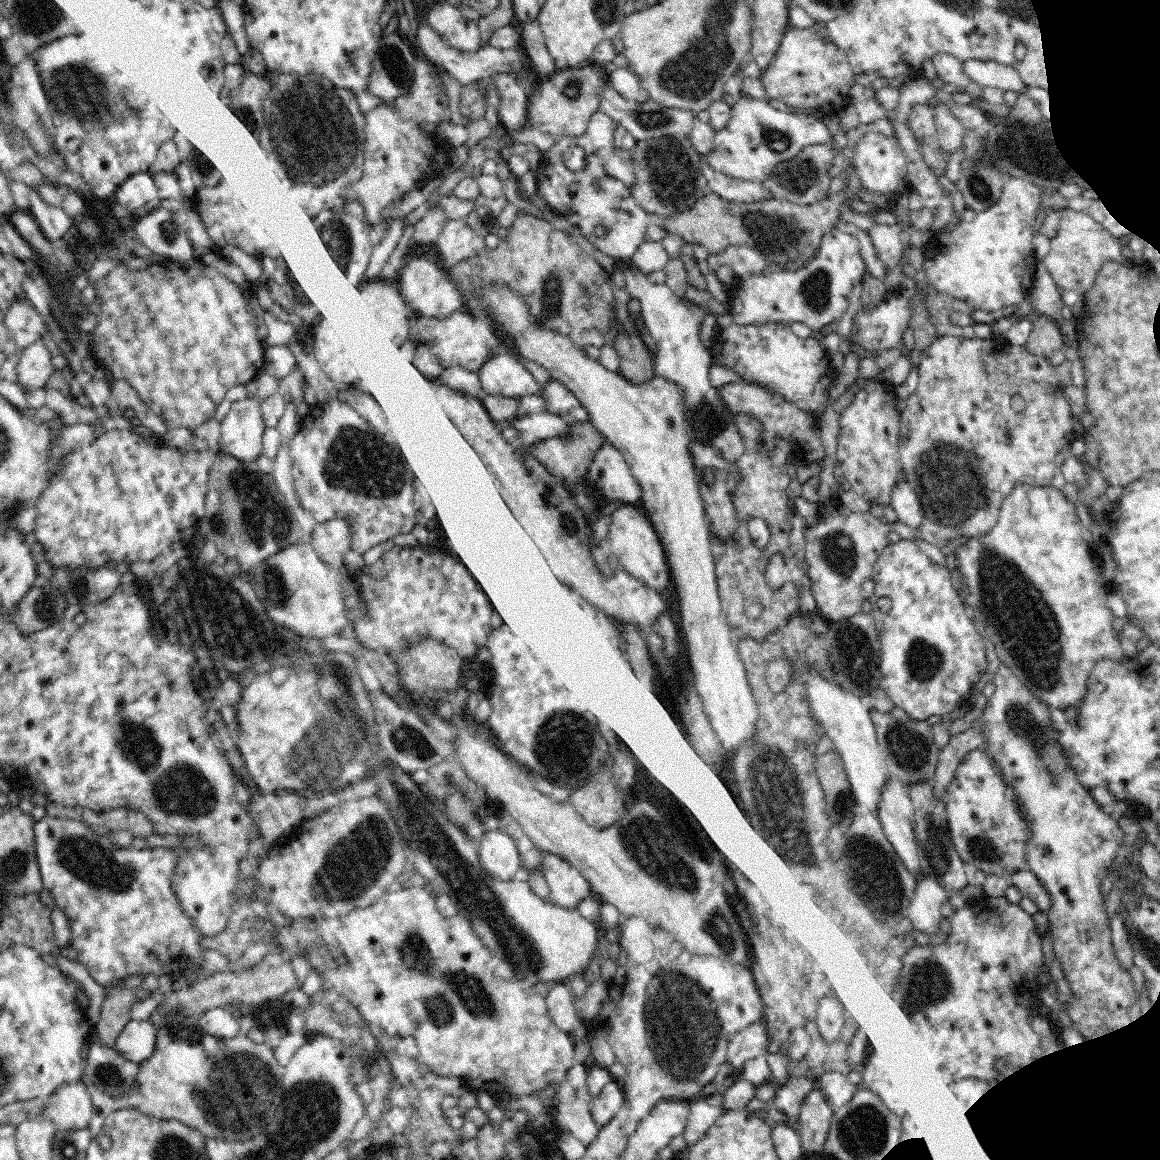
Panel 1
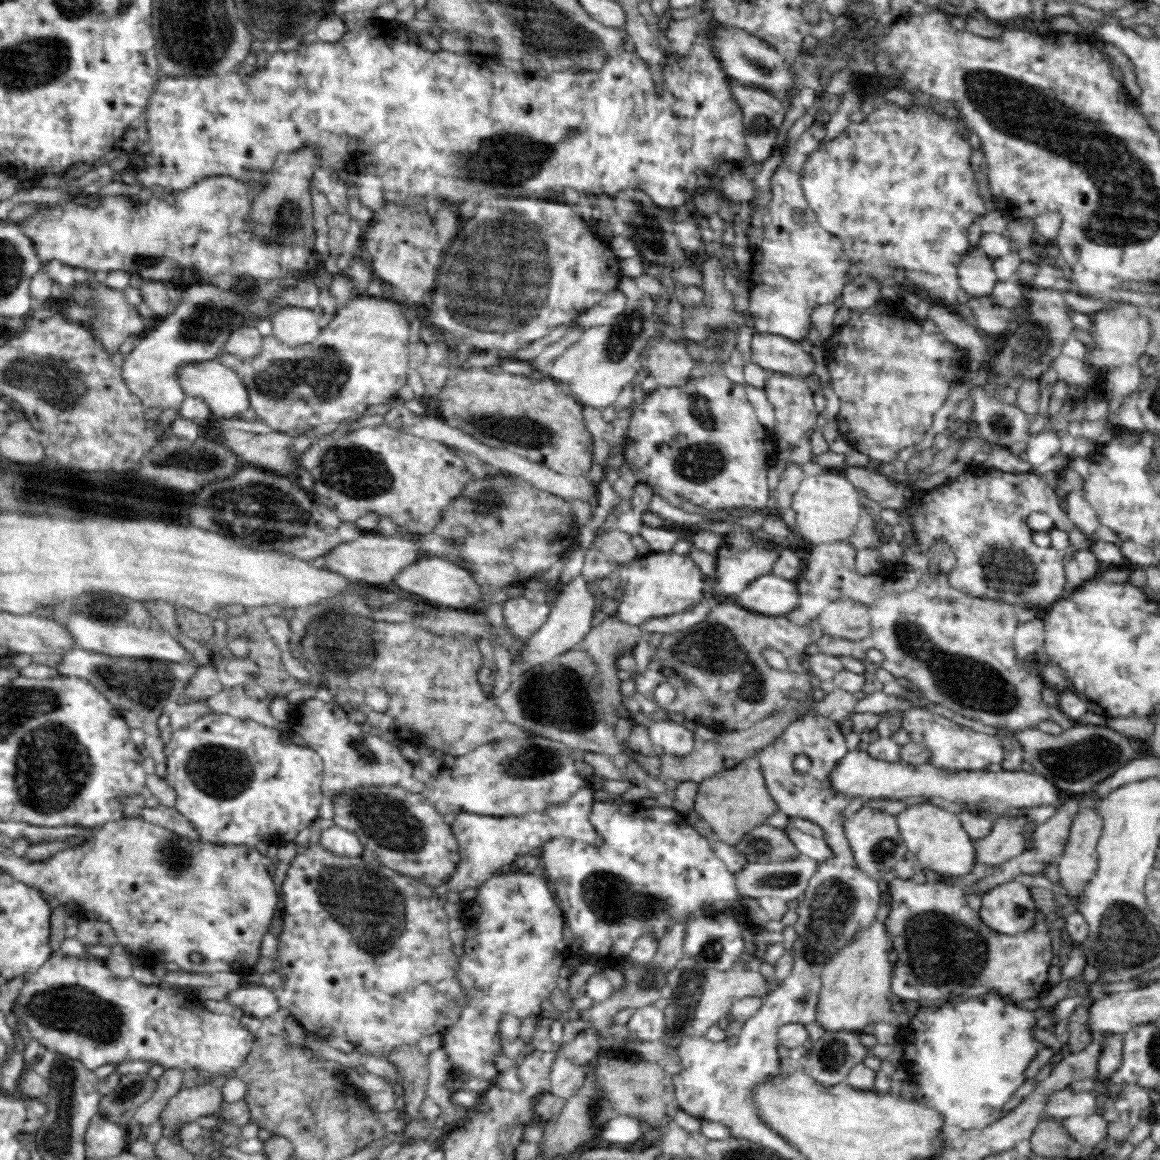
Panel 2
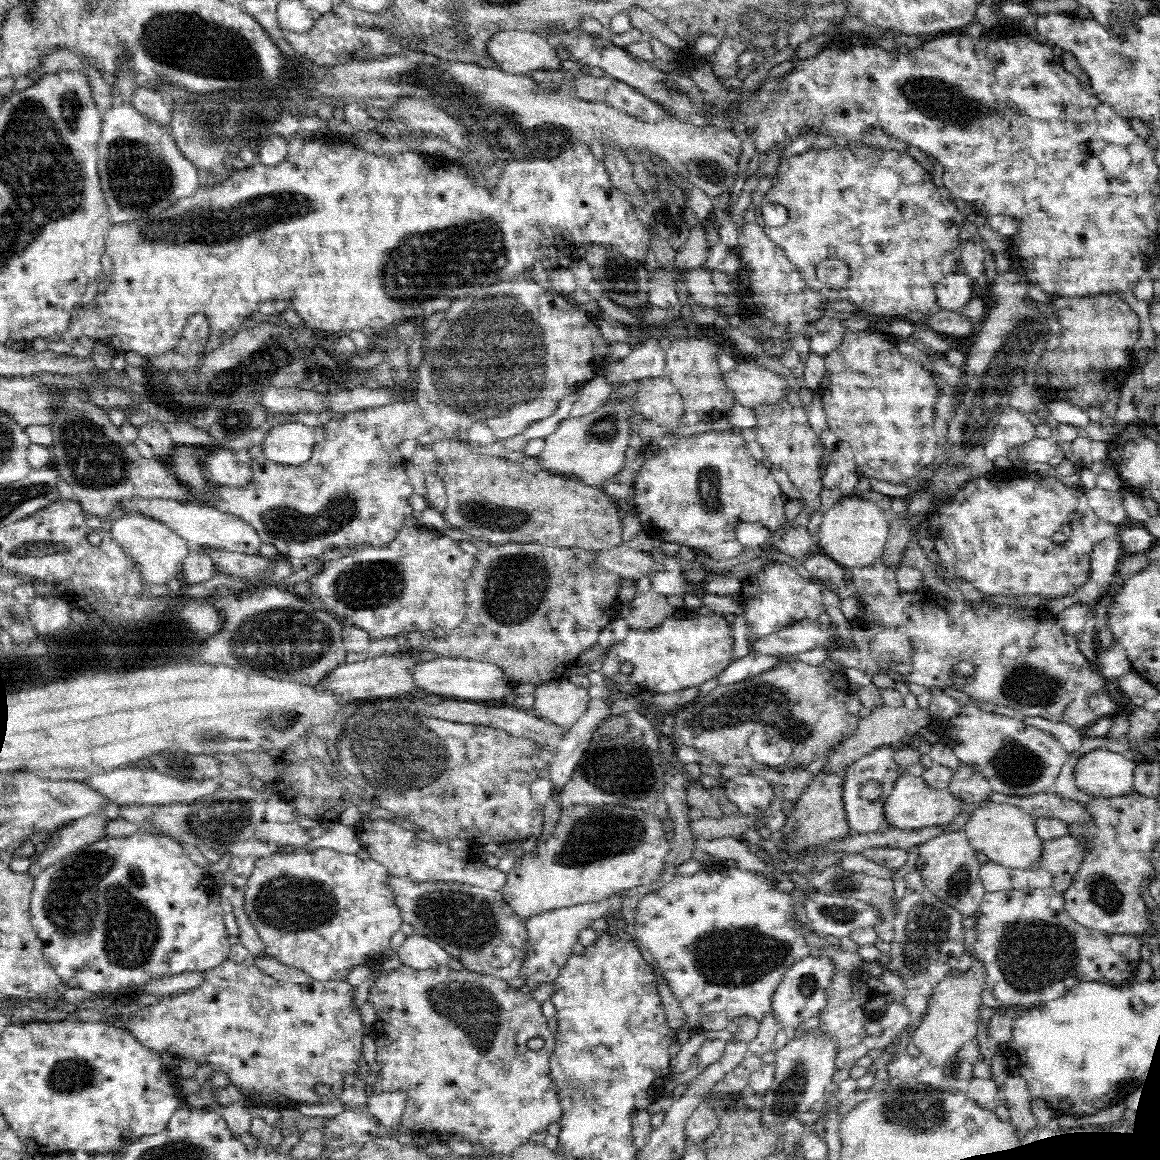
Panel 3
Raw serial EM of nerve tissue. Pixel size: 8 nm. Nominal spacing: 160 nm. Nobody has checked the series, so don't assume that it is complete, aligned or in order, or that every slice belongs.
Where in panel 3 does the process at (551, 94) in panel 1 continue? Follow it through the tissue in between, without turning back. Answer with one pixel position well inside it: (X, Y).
(947, 864)

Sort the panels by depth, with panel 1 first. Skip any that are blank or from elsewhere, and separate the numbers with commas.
1, 2, 3

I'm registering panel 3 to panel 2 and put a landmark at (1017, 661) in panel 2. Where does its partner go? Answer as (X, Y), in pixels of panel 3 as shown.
(1064, 651)

